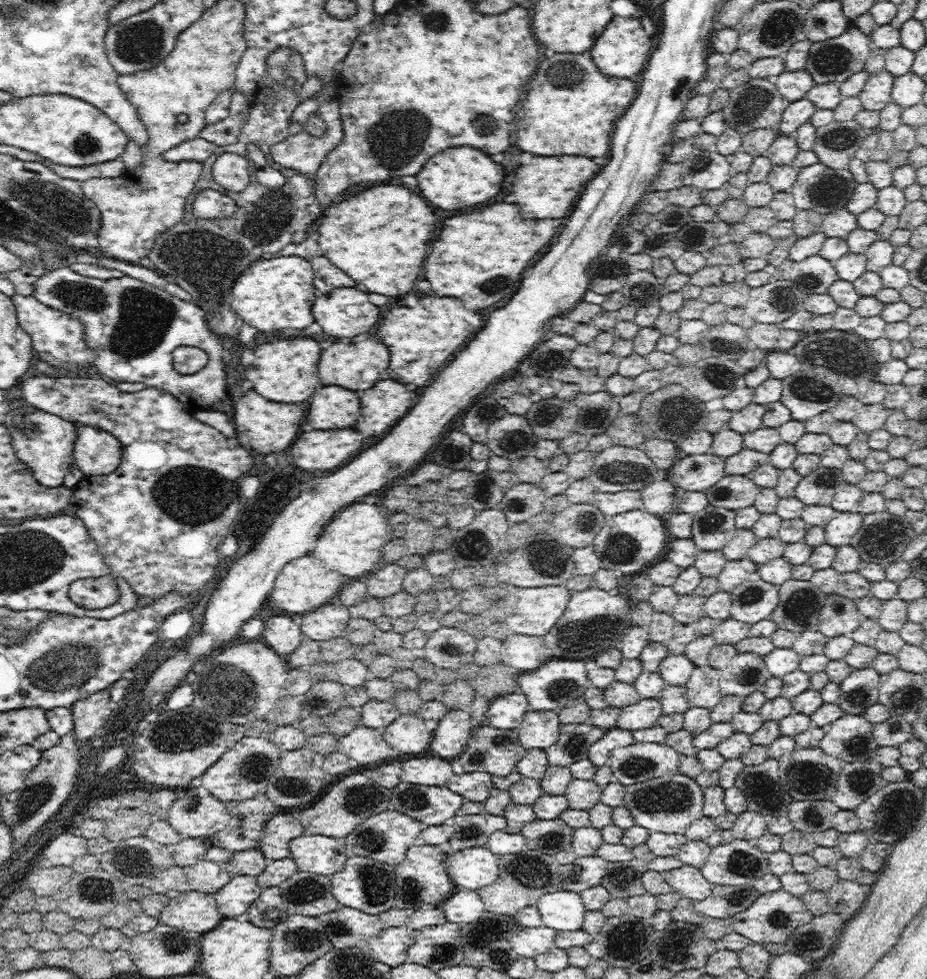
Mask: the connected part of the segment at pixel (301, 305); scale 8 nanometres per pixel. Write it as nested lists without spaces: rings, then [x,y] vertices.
[[[280,256],[266,260],[258,260],[254,266],[246,268],[244,274],[233,282],[231,307],[238,316],[256,326],[258,330],[280,330],[280,328],[306,328],[314,322],[312,318],[312,302],[314,302],[314,286],[312,286],[312,266],[308,260],[300,256]]]

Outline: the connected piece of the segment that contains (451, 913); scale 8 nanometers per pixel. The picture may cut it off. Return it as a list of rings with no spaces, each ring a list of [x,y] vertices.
[[[470,889],[457,890],[440,905],[447,922],[463,923],[464,930],[470,930],[470,924],[478,922],[482,914],[488,912],[484,900]]]

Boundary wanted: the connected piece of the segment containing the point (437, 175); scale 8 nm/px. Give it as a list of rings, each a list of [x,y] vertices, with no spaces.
[[[448,148],[448,152],[440,152],[432,156],[422,172],[416,174],[422,196],[426,196],[432,204],[436,204],[442,210],[458,210],[466,206],[476,206],[480,202],[486,202],[488,198],[496,196],[502,188],[504,180],[504,168],[490,160],[488,154],[476,150],[476,148]]]

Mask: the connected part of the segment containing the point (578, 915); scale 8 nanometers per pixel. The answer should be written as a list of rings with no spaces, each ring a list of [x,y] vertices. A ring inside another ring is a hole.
[[[559,890],[543,894],[537,900],[537,909],[544,925],[556,930],[580,930],[583,928],[585,909],[577,892]]]

